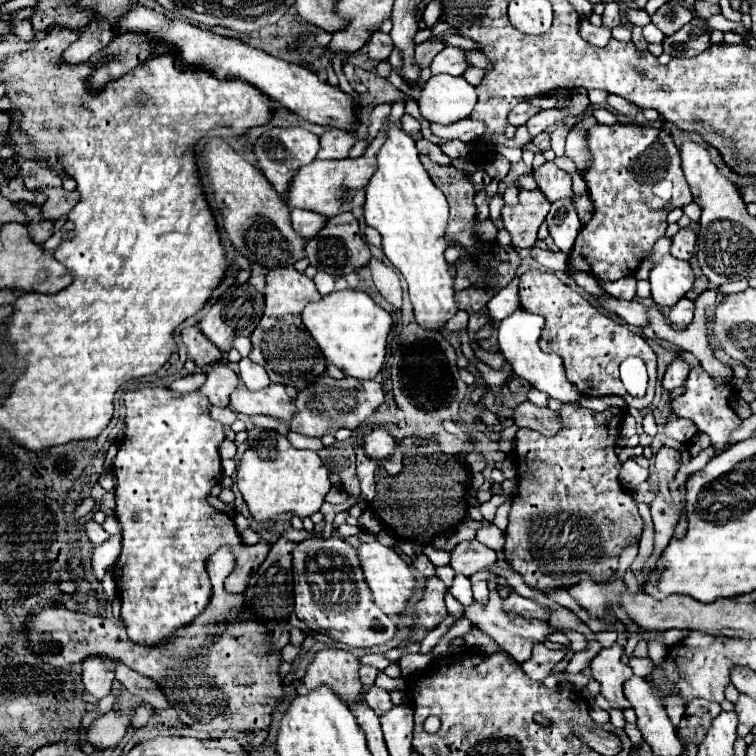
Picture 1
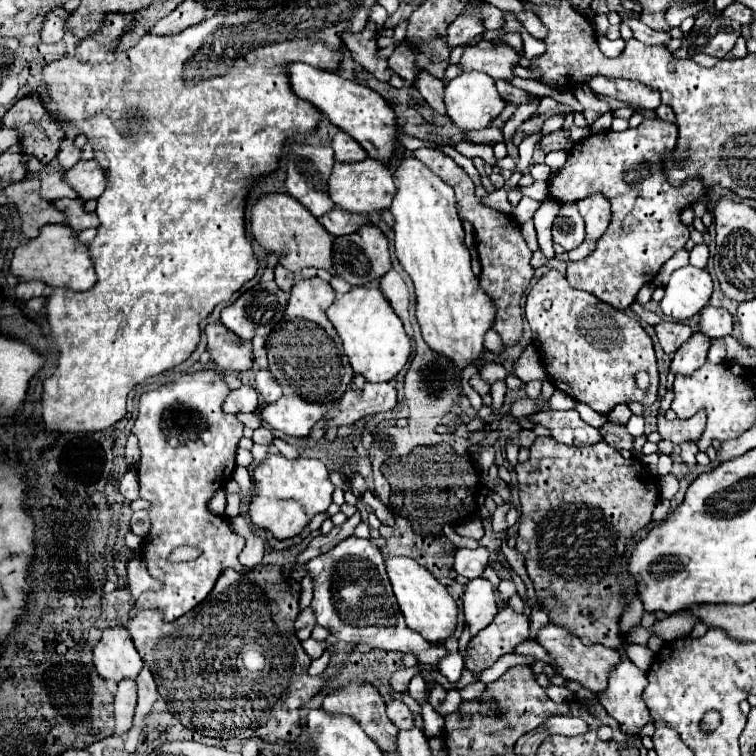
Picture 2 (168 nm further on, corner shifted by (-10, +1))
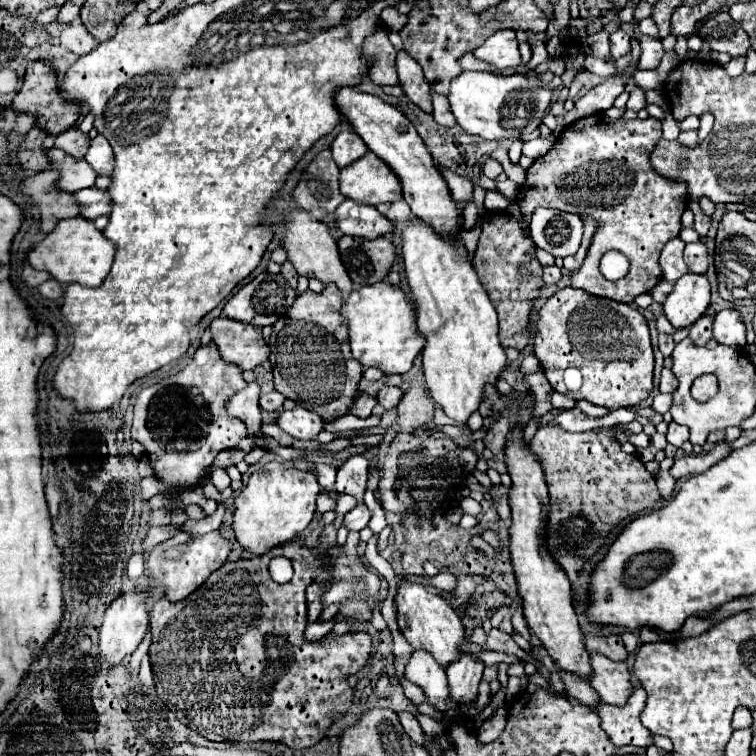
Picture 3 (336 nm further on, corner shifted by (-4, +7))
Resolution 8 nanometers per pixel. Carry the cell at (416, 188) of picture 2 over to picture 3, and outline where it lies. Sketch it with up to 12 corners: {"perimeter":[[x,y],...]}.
{"perimeter":[[402,235],[428,395],[466,423],[508,367],[462,241]]}

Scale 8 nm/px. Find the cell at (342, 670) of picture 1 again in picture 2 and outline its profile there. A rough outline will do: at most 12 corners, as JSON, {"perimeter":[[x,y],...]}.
{"perimeter":[[350,681],[322,705],[346,713],[382,751],[396,751],[396,725],[372,683]]}

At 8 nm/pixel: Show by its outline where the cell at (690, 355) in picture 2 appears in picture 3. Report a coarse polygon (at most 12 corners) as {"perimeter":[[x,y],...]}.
{"perimeter":[[712,315],[700,317],[690,327],[694,345],[704,347],[712,339]]}

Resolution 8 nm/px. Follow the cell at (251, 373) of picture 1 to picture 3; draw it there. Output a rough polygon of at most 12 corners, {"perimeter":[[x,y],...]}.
{"perimeter":[[278,391],[260,397],[264,411],[280,411],[284,399]]}

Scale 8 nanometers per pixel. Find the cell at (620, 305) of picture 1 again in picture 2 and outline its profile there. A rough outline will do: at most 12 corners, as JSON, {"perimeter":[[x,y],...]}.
{"perimeter":[[662,319],[654,325],[664,353],[692,337],[686,323]]}

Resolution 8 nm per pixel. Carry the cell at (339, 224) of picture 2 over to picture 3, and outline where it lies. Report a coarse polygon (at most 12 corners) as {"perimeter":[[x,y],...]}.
{"perimeter":[[346,199],[336,209],[344,235],[376,239],[394,231],[376,207]]}

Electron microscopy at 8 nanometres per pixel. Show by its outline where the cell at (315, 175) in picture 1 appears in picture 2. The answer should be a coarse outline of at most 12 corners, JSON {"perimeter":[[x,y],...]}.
{"perimeter":[[378,159],[334,163],[332,203],[368,215],[390,207],[396,185]]}

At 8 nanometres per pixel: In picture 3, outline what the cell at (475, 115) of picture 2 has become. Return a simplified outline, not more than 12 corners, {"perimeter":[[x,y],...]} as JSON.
{"perimeter":[[464,71],[448,101],[490,141],[538,129],[552,89],[534,73]]}

